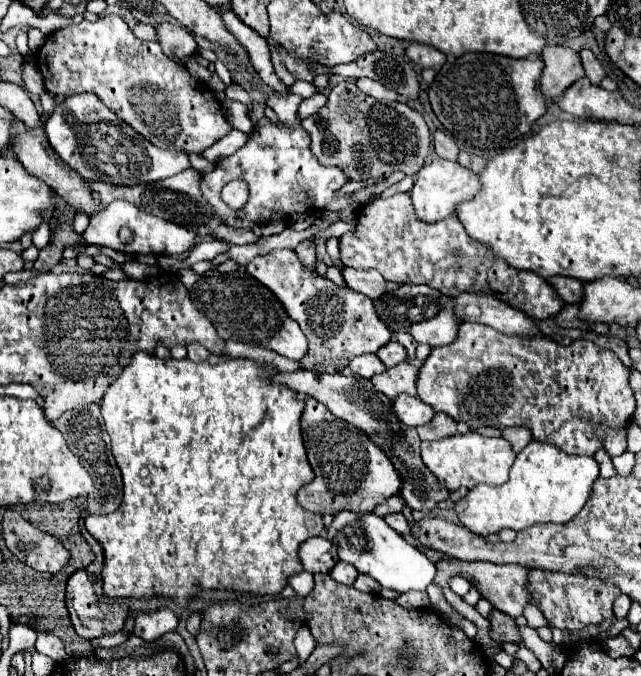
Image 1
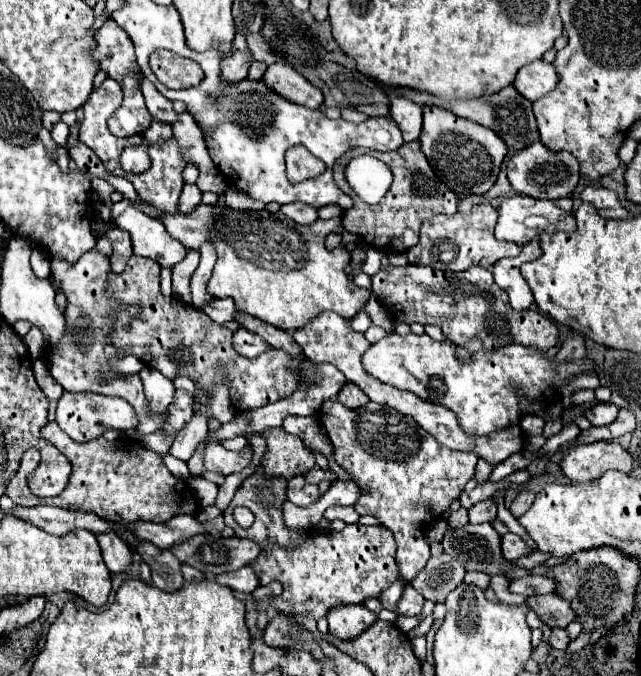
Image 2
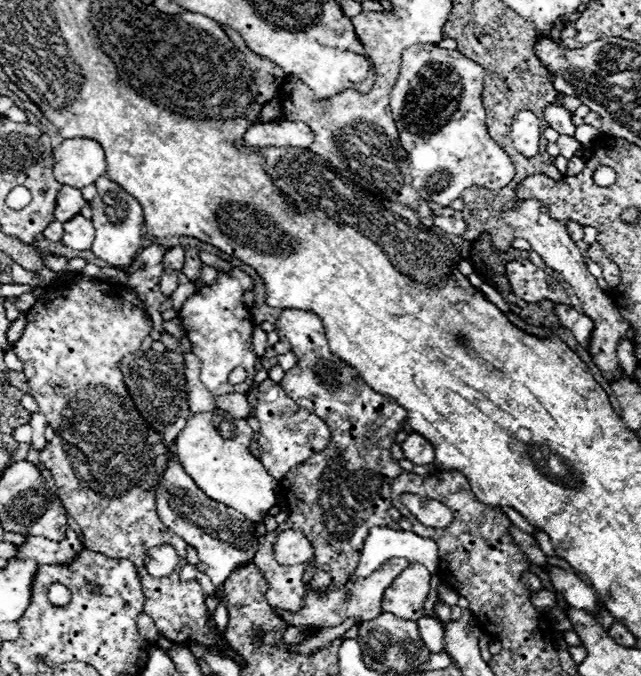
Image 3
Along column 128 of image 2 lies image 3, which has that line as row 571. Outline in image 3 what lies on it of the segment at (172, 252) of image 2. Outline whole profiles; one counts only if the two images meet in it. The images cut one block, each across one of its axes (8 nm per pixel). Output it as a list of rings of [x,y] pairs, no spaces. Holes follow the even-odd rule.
[[[174,458],[168,466],[168,470],[162,476],[158,492],[158,504],[156,512],[160,520],[180,538],[184,538],[190,546],[198,550],[198,558],[208,566],[206,574],[214,582],[214,586],[222,586],[228,576],[242,564],[252,562],[256,550],[258,550],[258,536],[256,528],[244,514],[236,510],[228,510],[228,506],[222,506],[218,502],[212,502],[194,482],[184,474],[178,458]]]

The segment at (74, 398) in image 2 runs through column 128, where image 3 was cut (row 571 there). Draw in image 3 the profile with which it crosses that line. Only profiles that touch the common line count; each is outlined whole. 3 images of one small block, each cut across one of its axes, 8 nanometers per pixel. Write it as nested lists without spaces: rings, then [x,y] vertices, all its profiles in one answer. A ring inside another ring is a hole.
[[[412,564],[392,586],[384,592],[382,610],[398,618],[418,620],[424,616],[424,598],[430,592],[431,573],[426,566]]]

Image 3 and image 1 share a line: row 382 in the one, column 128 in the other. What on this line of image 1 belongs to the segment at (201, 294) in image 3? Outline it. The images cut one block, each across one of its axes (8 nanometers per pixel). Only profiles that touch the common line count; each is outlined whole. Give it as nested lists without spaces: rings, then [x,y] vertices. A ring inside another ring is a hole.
[[[116,200],[112,202],[104,212],[100,212],[100,216],[92,216],[90,224],[84,232],[84,238],[88,244],[98,244],[98,246],[108,246],[112,250],[118,252],[128,252],[128,254],[166,254],[166,256],[180,256],[186,250],[190,250],[194,246],[194,232],[188,232],[186,228],[172,224],[168,220],[162,220],[158,216],[140,212],[140,208],[136,208],[134,204],[128,204],[124,200]],[[122,228],[132,230],[132,240],[130,242],[122,242],[118,232]]]

